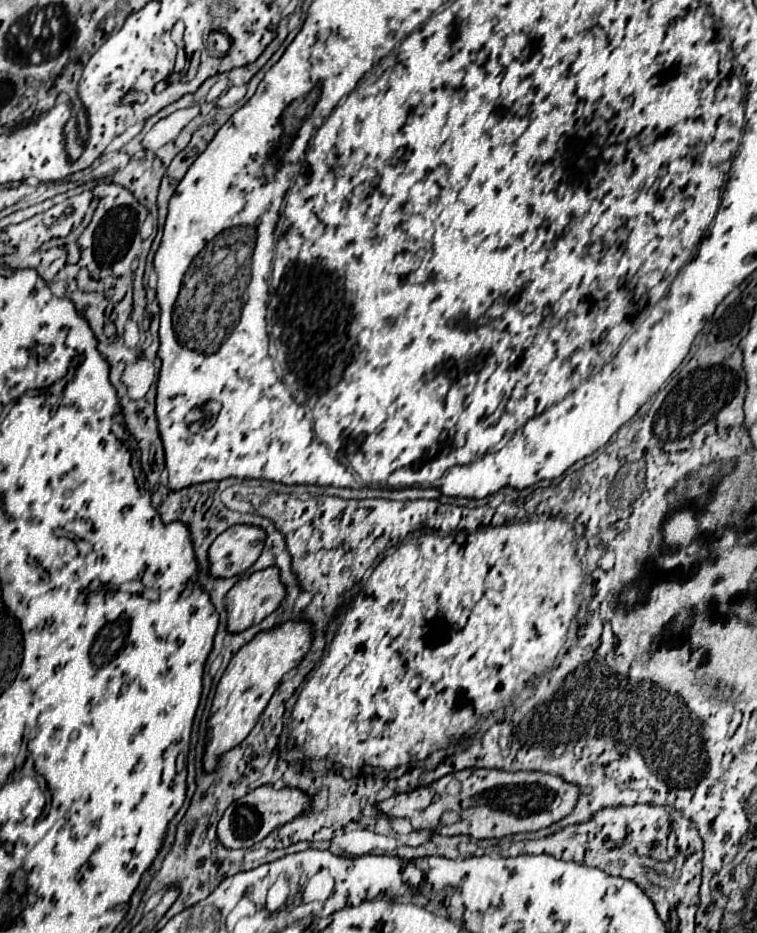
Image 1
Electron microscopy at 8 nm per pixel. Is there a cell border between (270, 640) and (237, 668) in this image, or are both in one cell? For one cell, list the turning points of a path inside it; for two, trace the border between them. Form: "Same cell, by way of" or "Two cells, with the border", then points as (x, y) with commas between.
Same cell, by way of (237, 667)

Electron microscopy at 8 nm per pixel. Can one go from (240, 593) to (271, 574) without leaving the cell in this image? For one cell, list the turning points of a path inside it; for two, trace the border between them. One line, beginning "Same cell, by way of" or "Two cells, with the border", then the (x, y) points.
Same cell, by way of (254, 590)

